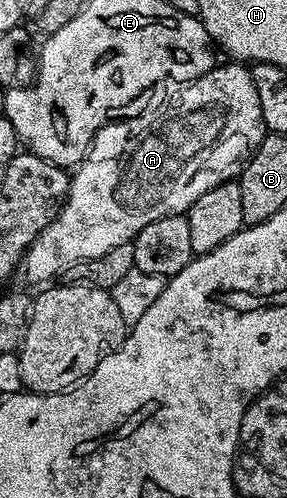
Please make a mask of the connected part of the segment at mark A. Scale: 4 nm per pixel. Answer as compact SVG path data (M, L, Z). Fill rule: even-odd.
M234 60L227 61L227 63L227 66L216 64L204 76L195 78L193 82L185 83L179 89L182 91L151 120L150 126L142 126L139 130L132 131L127 138L122 138L123 123L115 120L107 122L105 126L102 126L95 132L94 139L90 141L90 151L73 171L70 180L70 192L67 194L65 202L62 203L61 210L59 210L57 216L52 220L52 224L48 224L48 228L44 228L44 232L40 232L38 239L30 245L29 250L26 252L24 270L26 266L26 278L28 281L47 281L46 283L49 283L51 280L54 280L49 280L49 278L54 278L57 274L61 275L66 269L74 265L75 262L86 262L89 258L99 258L100 256L104 256L104 252L112 252L112 248L116 248L120 244L133 242L134 237L140 232L140 228L144 228L144 224L152 224L152 220L160 220L164 216L185 214L192 204L196 204L196 200L200 200L200 196L204 196L204 192L208 192L225 182L235 181L241 175L243 166L252 157L268 131L264 124L264 116L260 110L260 96L249 69Z

